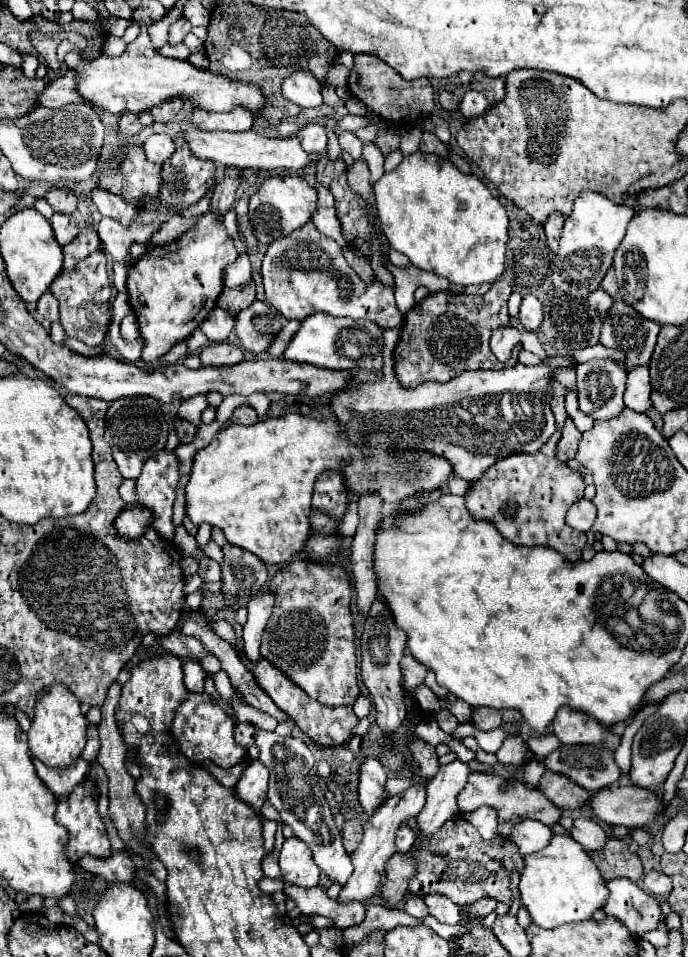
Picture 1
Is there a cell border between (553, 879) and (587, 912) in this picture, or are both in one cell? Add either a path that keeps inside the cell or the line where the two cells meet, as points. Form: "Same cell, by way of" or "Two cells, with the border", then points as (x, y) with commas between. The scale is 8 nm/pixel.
Same cell, by way of (572, 892)

